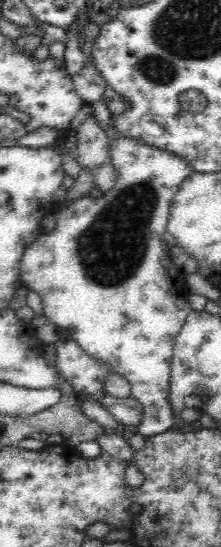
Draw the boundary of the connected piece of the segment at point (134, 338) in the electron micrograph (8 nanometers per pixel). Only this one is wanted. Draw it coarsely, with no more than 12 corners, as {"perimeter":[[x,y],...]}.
{"perimeter":[[112,126],[115,187],[59,207],[20,280],[167,431],[187,160]]}

